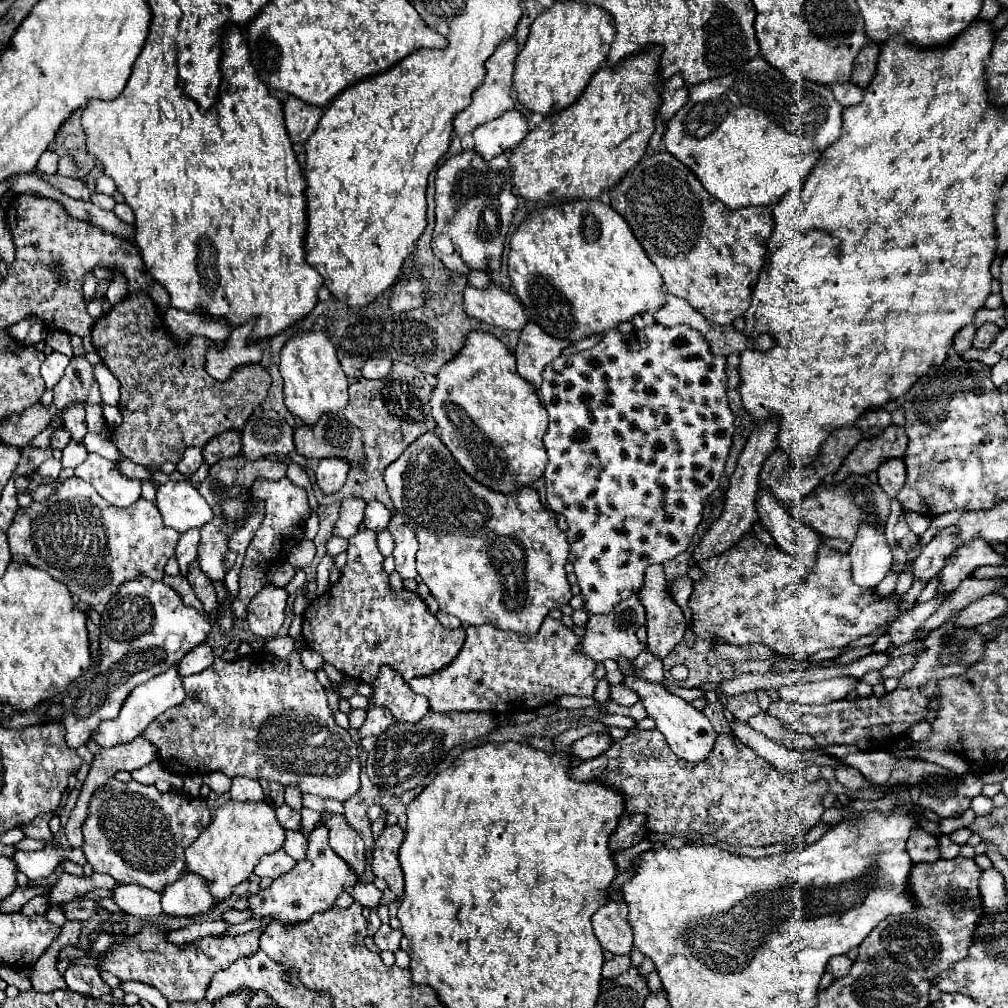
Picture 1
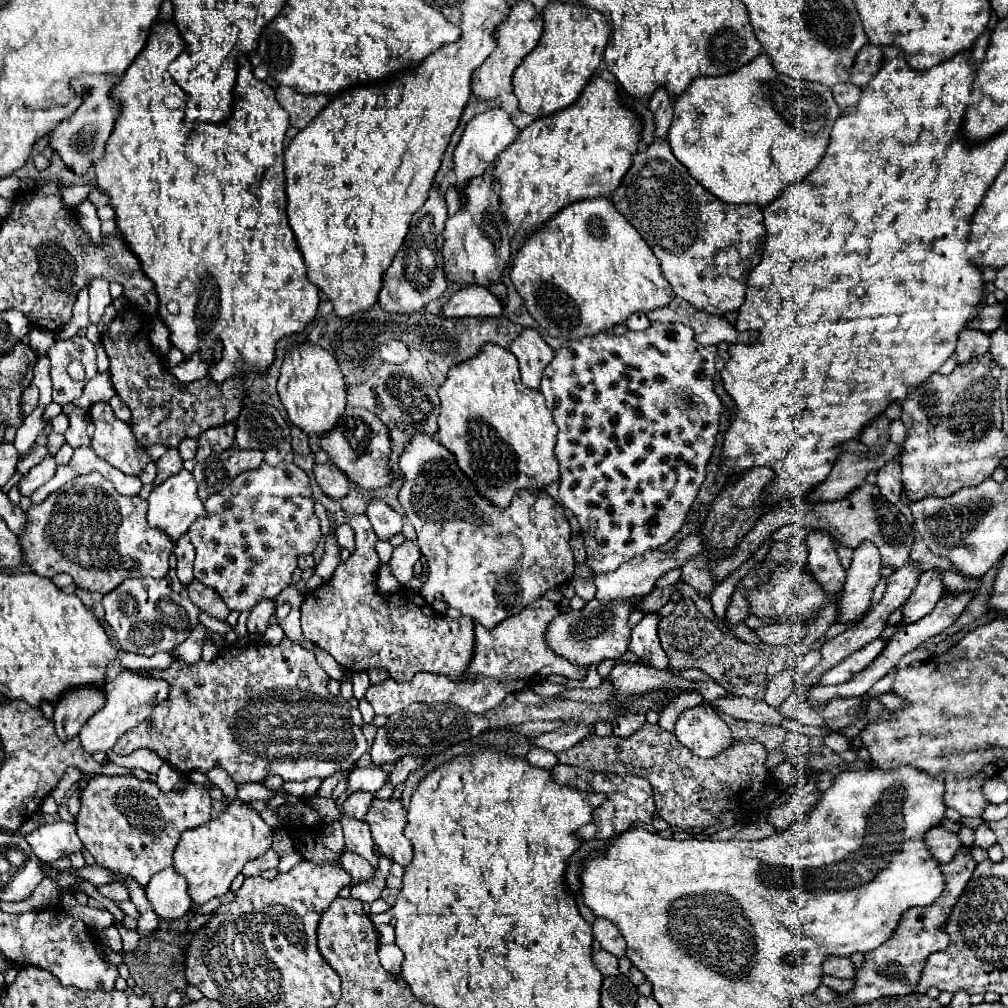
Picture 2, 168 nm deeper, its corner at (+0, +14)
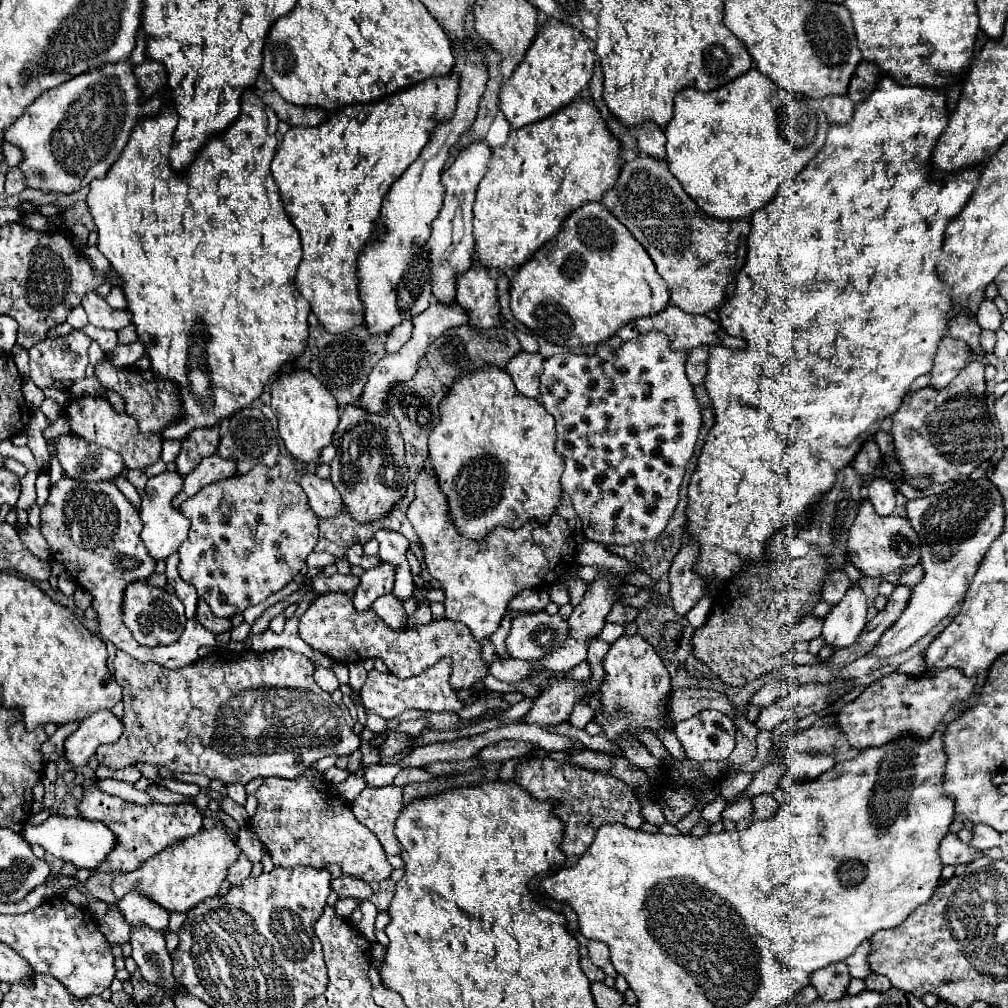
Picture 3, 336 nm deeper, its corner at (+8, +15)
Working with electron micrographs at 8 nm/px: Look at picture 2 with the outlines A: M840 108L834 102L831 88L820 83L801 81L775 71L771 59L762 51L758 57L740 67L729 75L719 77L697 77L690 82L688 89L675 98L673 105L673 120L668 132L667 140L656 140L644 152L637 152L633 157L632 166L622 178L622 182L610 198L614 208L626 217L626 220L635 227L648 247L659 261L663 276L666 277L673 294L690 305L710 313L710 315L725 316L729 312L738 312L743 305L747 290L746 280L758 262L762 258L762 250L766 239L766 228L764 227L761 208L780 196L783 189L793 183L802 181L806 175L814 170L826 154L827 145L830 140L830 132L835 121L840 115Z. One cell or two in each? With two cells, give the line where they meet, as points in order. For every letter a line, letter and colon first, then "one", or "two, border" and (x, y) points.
A: two, border (667, 139), (675, 158), (720, 200), (731, 204), (757, 204), (761, 207)

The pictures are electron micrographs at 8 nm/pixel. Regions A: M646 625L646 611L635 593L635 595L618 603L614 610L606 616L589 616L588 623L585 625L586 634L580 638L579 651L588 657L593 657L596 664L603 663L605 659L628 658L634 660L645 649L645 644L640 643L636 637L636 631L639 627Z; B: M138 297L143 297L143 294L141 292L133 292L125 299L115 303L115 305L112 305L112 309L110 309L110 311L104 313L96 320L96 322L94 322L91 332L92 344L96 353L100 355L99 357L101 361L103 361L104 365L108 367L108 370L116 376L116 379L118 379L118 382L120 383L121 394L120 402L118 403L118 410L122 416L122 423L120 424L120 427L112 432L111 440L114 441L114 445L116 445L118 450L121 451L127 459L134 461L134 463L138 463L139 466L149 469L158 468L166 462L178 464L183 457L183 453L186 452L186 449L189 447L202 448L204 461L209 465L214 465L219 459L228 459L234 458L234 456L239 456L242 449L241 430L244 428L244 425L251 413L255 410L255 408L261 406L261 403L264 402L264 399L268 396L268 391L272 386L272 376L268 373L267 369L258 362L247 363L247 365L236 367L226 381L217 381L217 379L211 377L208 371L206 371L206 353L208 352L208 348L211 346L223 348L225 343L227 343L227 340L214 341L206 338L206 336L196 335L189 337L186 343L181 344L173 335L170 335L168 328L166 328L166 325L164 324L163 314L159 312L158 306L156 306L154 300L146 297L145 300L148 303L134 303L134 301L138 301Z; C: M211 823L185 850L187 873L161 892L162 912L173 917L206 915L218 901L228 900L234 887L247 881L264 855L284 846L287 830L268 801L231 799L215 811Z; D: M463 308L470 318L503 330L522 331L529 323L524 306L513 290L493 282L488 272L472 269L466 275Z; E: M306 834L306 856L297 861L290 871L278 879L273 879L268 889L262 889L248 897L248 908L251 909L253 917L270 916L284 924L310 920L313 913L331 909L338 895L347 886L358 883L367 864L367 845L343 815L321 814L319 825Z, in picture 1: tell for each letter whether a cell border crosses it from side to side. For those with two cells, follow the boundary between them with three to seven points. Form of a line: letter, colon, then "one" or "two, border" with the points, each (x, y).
A: one
B: two, border (240, 430), (236, 428), (224, 430), (220, 434), (216, 434), (202, 448)
C: two, border (187, 872), (199, 874), (206, 881), (206, 886), (216, 902)
D: two, border (492, 281), (484, 288), (477, 288), (467, 284)
E: two, border (320, 823), (327, 829), (329, 846), (358, 876)

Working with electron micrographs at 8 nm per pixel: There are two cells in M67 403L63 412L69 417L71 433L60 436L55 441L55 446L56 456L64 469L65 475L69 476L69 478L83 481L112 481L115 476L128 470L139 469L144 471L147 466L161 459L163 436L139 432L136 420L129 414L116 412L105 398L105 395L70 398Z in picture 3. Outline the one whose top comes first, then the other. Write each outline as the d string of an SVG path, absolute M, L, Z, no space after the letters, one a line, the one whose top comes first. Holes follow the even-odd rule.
M105 395L70 398L67 403L63 412L69 417L71 433L83 438L90 445L117 452L123 460L125 471L133 469L144 471L147 466L161 459L163 436L139 432L136 420L129 414L116 412Z
M74 433L64 434L55 442L56 456L69 478L112 481L125 473L122 458L113 450L90 445Z

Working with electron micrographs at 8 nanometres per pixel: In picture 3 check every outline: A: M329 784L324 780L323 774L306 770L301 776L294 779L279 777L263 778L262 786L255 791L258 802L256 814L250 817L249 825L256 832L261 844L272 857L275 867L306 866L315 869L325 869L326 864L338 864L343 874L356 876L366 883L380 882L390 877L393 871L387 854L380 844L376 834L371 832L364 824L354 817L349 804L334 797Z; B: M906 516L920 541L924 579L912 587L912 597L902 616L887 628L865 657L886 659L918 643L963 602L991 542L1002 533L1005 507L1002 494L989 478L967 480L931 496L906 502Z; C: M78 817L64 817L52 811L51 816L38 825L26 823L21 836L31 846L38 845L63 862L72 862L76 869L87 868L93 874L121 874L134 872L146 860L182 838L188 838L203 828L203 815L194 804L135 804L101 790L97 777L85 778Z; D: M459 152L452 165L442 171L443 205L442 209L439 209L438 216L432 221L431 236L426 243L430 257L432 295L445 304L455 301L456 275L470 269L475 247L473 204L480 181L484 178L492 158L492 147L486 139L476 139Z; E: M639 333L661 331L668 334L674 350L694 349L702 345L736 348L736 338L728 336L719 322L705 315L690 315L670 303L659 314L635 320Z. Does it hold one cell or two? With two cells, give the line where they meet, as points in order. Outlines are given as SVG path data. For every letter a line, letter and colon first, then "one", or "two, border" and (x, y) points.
A: one
B: one
C: two, border (78, 817), (103, 823), (114, 837), (114, 845), (102, 861), (92, 870)
D: one
E: one

